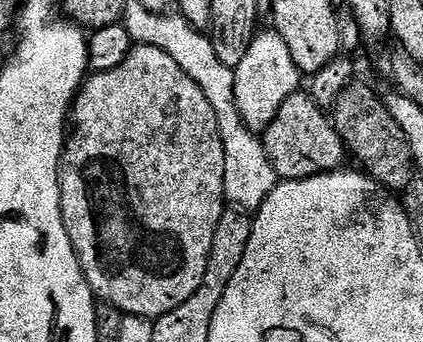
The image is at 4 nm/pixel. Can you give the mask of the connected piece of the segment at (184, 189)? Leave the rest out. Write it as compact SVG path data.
M133 45L130 56L126 56L126 60L122 60L122 64L118 64L118 68L110 68L110 72L92 72L85 77L84 85L76 93L76 101L70 107L70 133L67 135L64 144L64 155L60 158L60 195L62 196L62 220L66 224L70 244L78 256L80 267L88 281L88 287L99 301L114 304L114 308L118 308L125 316L149 320L166 316L166 312L174 312L174 308L178 308L178 304L186 304L186 300L190 300L190 296L194 296L194 292L198 292L198 288L202 285L202 276L206 276L206 264L210 256L210 248L214 248L214 232L218 229L218 220L222 220L222 212L226 209L225 184L226 152L222 148L222 136L218 132L218 116L214 116L214 108L210 108L210 100L206 100L202 88L198 88L198 84L194 84L194 80L190 80L190 76L186 76L186 72L182 72L182 68L178 68L178 63L171 56L166 56L166 52L162 52L162 48Z

